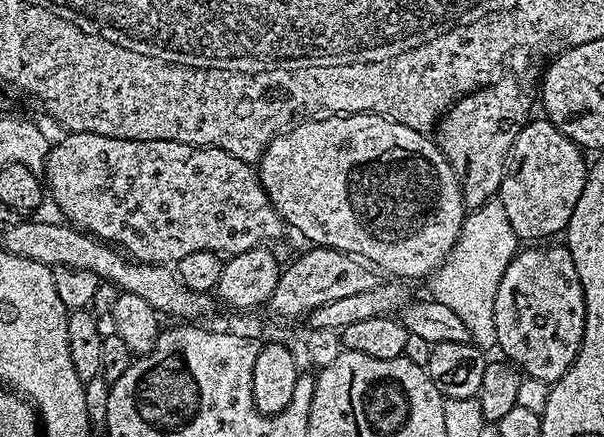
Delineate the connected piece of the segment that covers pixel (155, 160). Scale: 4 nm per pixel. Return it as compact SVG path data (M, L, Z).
M67 132L62 136L64 138L59 143L56 141L48 153L45 182L49 187L50 201L52 198L59 205L60 212L64 214L62 217L68 223L74 224L78 229L108 244L114 244L120 251L130 255L134 261L177 264L181 260L181 256L190 256L191 253L201 252L202 250L212 250L220 256L240 254L254 246L270 243L270 238L277 237L282 230L285 230L285 223L273 208L273 204L261 184L256 167L252 163L237 160L237 156L233 156L221 148L190 146L173 140L149 140L148 142L125 140L124 138L110 138L100 134L90 134L89 132L81 132L80 134Z

